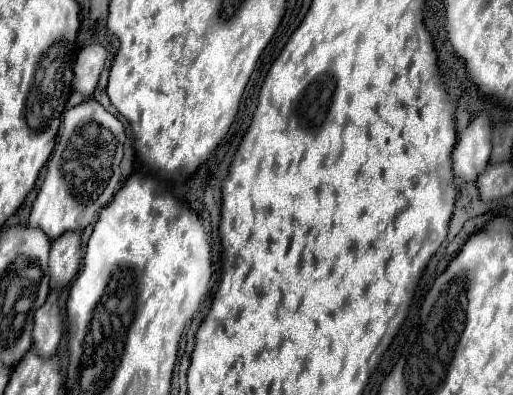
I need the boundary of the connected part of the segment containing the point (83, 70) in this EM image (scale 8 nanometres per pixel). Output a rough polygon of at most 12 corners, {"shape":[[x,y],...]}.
{"shape":[[88,44],[78,52],[74,90],[92,96],[108,50]]}

